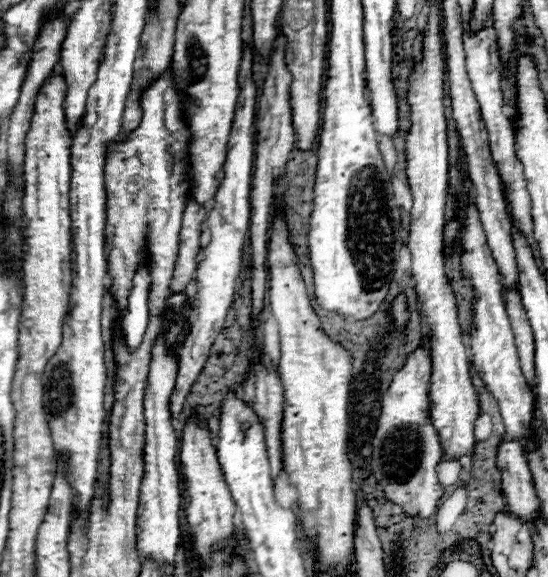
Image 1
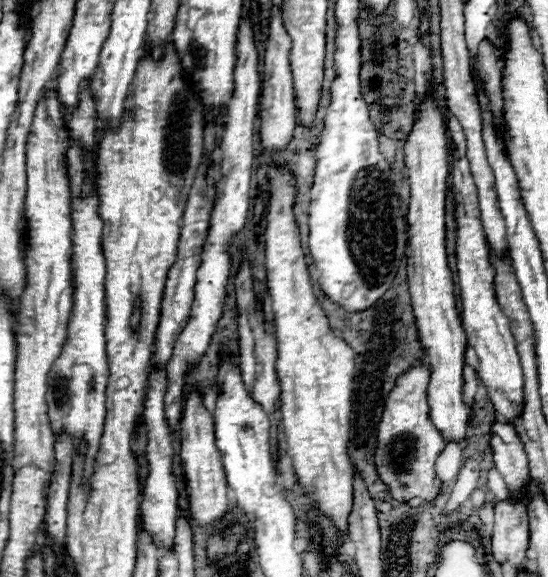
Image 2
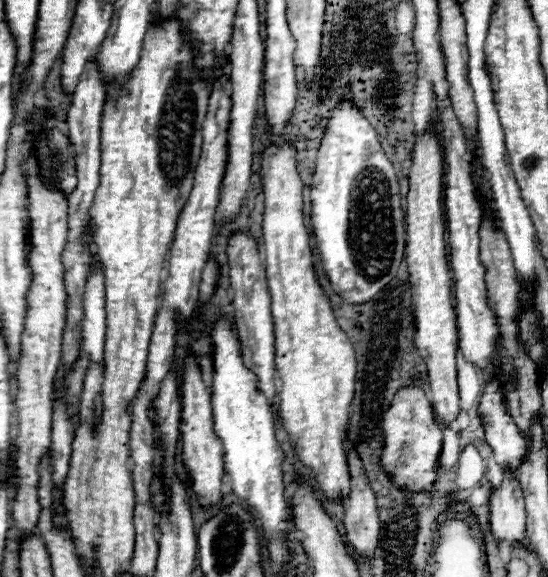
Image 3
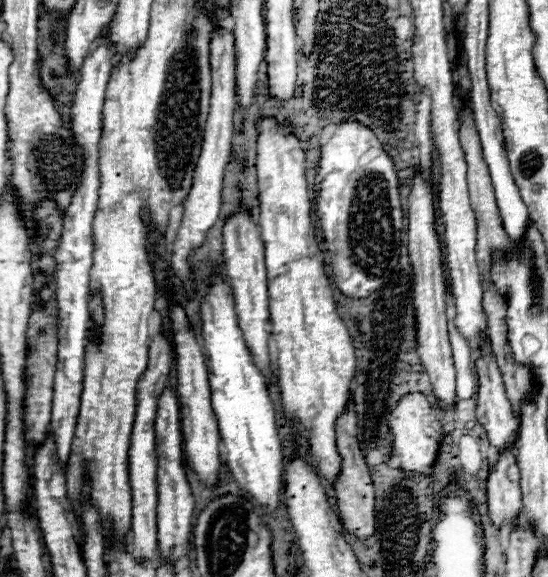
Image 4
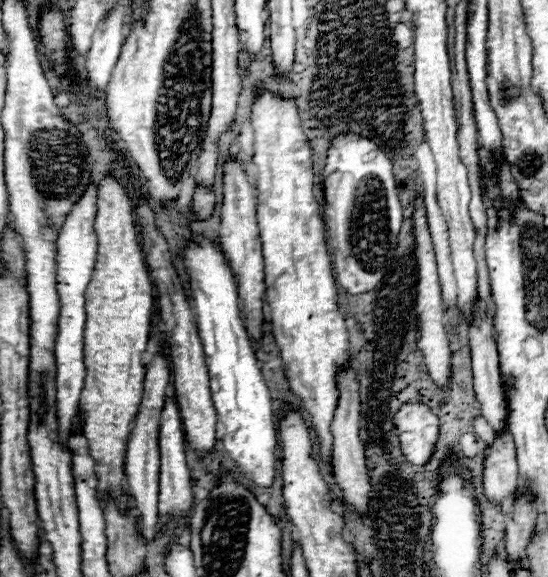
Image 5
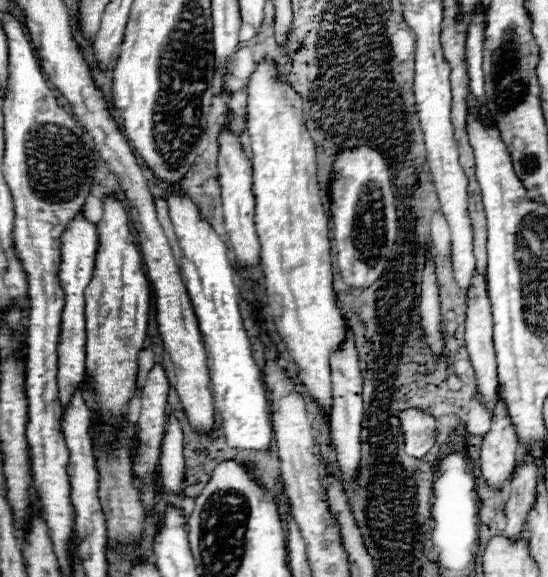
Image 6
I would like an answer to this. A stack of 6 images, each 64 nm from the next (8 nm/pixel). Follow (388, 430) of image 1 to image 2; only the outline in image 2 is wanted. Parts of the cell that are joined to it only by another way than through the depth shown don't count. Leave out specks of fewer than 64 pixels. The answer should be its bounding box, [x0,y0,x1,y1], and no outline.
[376,362,444,500]

